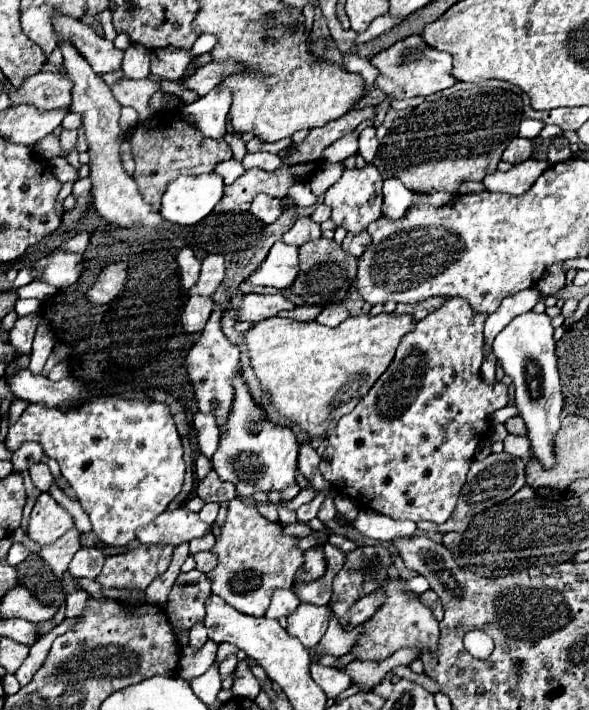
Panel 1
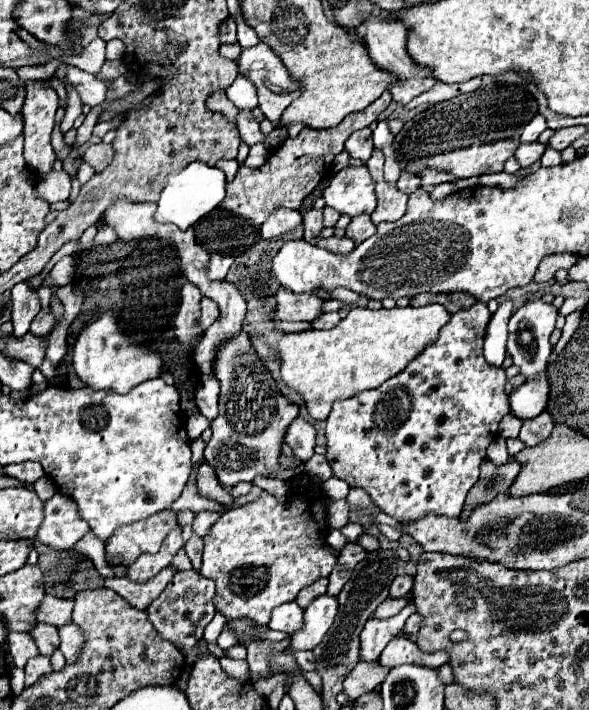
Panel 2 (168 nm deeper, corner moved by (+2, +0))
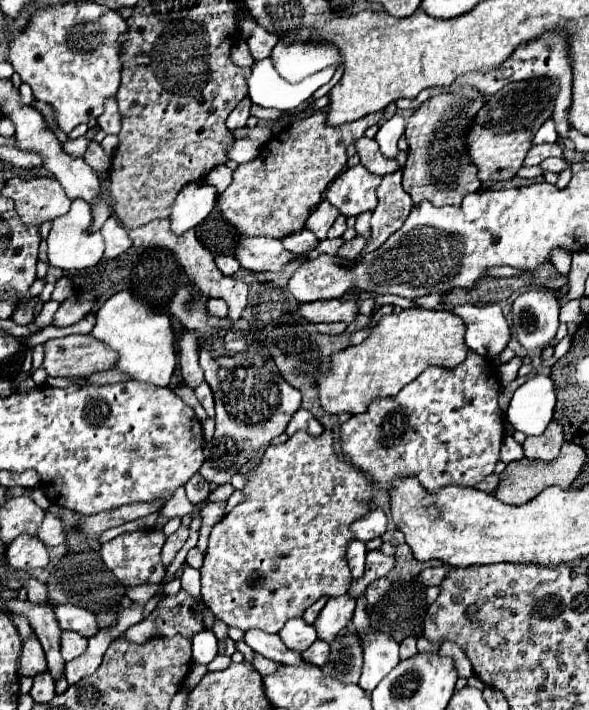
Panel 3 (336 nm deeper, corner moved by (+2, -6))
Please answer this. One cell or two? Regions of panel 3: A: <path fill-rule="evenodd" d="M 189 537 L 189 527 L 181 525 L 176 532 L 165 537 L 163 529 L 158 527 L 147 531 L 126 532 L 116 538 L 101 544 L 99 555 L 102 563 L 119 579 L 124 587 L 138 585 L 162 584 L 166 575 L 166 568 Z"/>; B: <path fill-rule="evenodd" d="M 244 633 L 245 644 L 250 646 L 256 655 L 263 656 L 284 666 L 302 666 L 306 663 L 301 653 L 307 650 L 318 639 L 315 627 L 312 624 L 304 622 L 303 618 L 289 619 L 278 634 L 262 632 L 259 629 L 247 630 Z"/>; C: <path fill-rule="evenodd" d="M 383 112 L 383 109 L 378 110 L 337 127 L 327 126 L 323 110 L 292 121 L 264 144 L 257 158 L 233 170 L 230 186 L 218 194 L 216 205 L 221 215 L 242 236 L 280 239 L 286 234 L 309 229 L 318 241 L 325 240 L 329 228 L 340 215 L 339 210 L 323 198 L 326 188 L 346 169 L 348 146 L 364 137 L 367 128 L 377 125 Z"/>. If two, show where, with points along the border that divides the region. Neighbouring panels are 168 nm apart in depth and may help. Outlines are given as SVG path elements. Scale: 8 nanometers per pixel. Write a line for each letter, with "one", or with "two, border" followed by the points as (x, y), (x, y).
A: two, border (166, 538), (160, 547), (159, 553), (160, 564), (165, 569)
B: two, border (278, 634), (278, 637), (288, 647), (300, 653)
C: two, border (323, 198), (307, 216), (304, 223), (306, 228)

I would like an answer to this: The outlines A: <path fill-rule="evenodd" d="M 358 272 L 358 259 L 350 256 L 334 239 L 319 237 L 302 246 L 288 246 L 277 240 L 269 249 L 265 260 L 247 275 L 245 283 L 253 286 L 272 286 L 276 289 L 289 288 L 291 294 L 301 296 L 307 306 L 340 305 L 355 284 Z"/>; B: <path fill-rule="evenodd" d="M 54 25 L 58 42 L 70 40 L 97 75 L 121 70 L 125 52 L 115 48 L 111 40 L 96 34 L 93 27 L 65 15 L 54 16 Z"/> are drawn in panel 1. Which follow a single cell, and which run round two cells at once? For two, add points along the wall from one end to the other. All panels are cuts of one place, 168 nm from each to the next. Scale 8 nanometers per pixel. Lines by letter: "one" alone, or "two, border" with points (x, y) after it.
A: two, border (298, 247), (297, 270), (294, 280), (289, 287)
B: one

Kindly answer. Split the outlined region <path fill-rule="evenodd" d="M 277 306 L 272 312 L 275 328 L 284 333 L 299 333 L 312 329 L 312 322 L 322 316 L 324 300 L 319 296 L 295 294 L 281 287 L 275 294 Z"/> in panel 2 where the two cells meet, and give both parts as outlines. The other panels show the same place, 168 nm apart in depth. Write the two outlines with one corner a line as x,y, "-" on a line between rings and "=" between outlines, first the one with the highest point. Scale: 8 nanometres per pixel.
281,287
275,294
277,306
272,312
275,320
314,322
322,316
324,300
319,296
295,294
295,292
=
275,320
274,322
275,328
280,329
284,333
299,333
299,332
305,332
308,329
312,329
313,325
311,322
304,321
281,321
281,320

